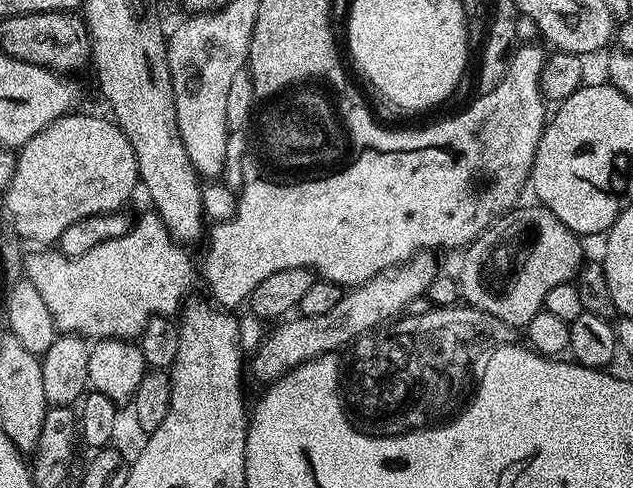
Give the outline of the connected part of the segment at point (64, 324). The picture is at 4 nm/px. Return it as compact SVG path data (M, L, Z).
M154 211L147 212L137 221L135 218L126 235L98 243L98 247L81 257L67 257L59 251L36 251L40 253L27 258L26 279L38 287L38 295L42 295L42 303L46 303L61 334L76 334L83 339L136 339L152 317L171 318L181 312L184 296L192 289L192 257L166 231L160 216Z

